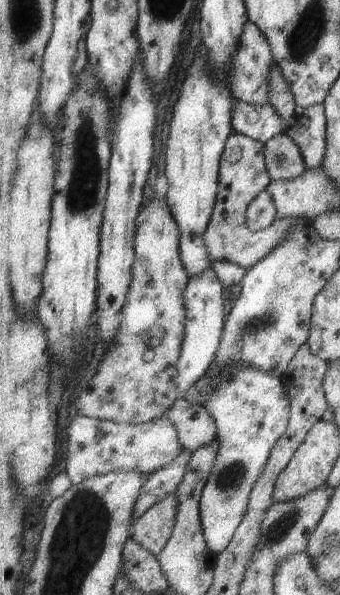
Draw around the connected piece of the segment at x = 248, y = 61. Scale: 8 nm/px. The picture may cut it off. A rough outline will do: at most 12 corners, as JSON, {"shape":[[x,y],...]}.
{"shape":[[249,20],[231,67],[237,102],[270,102],[269,40]]}

